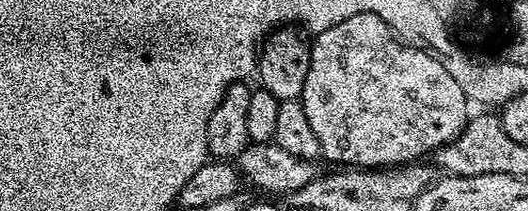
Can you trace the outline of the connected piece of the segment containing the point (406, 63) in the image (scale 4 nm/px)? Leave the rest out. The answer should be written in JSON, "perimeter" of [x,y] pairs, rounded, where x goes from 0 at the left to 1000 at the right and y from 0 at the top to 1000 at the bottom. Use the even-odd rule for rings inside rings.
{"perimeter":[[[670,76],[657,95],[653,123],[625,133],[595,175],[589,209],[589,327],[585,332],[585,370],[578,370],[570,488],[578,521],[578,559],[585,559],[585,597],[593,597],[593,626],[600,635],[610,735],[621,739],[627,758],[636,758],[642,773],[636,782],[678,787],[688,806],[716,806],[727,787],[761,787],[799,763],[807,744],[801,735],[820,716],[830,682],[839,692],[862,664],[888,564],[888,526],[884,531],[888,479],[883,445],[873,427],[873,408],[866,408],[858,351],[850,351],[850,332],[843,332],[843,313],[835,313],[835,294],[828,294],[828,275],[820,275],[813,251],[763,204],[741,147],[741,128],[729,104],[722,104],[722,85],[712,76]]]}

